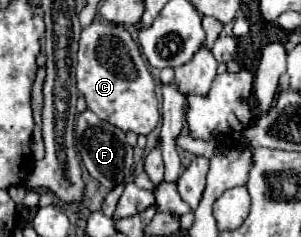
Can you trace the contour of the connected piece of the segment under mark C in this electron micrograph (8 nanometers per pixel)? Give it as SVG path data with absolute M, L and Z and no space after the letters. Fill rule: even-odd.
M94 19L82 29L76 83L78 93L82 93L86 99L88 109L124 133L134 131L136 135L150 135L162 119L154 91L154 79L146 69L138 43L122 25Z

